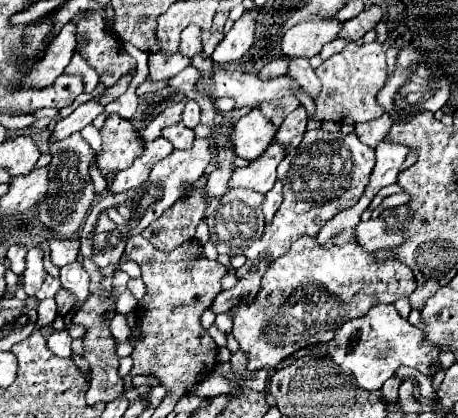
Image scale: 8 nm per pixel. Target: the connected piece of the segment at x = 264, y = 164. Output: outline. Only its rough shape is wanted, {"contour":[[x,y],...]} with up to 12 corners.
{"contour":[[272,144],[248,168],[236,168],[230,188],[266,194],[276,182],[276,166],[286,156]]}

